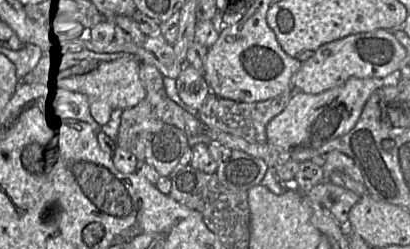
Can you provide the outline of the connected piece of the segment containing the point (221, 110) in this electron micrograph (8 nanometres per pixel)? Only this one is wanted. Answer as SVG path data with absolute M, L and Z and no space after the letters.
M291 86L290 89L276 98L252 103L237 102L211 93L198 109L196 116L211 130L218 130L242 138L249 143L266 143L267 124L285 109L290 99L297 91L297 89Z

